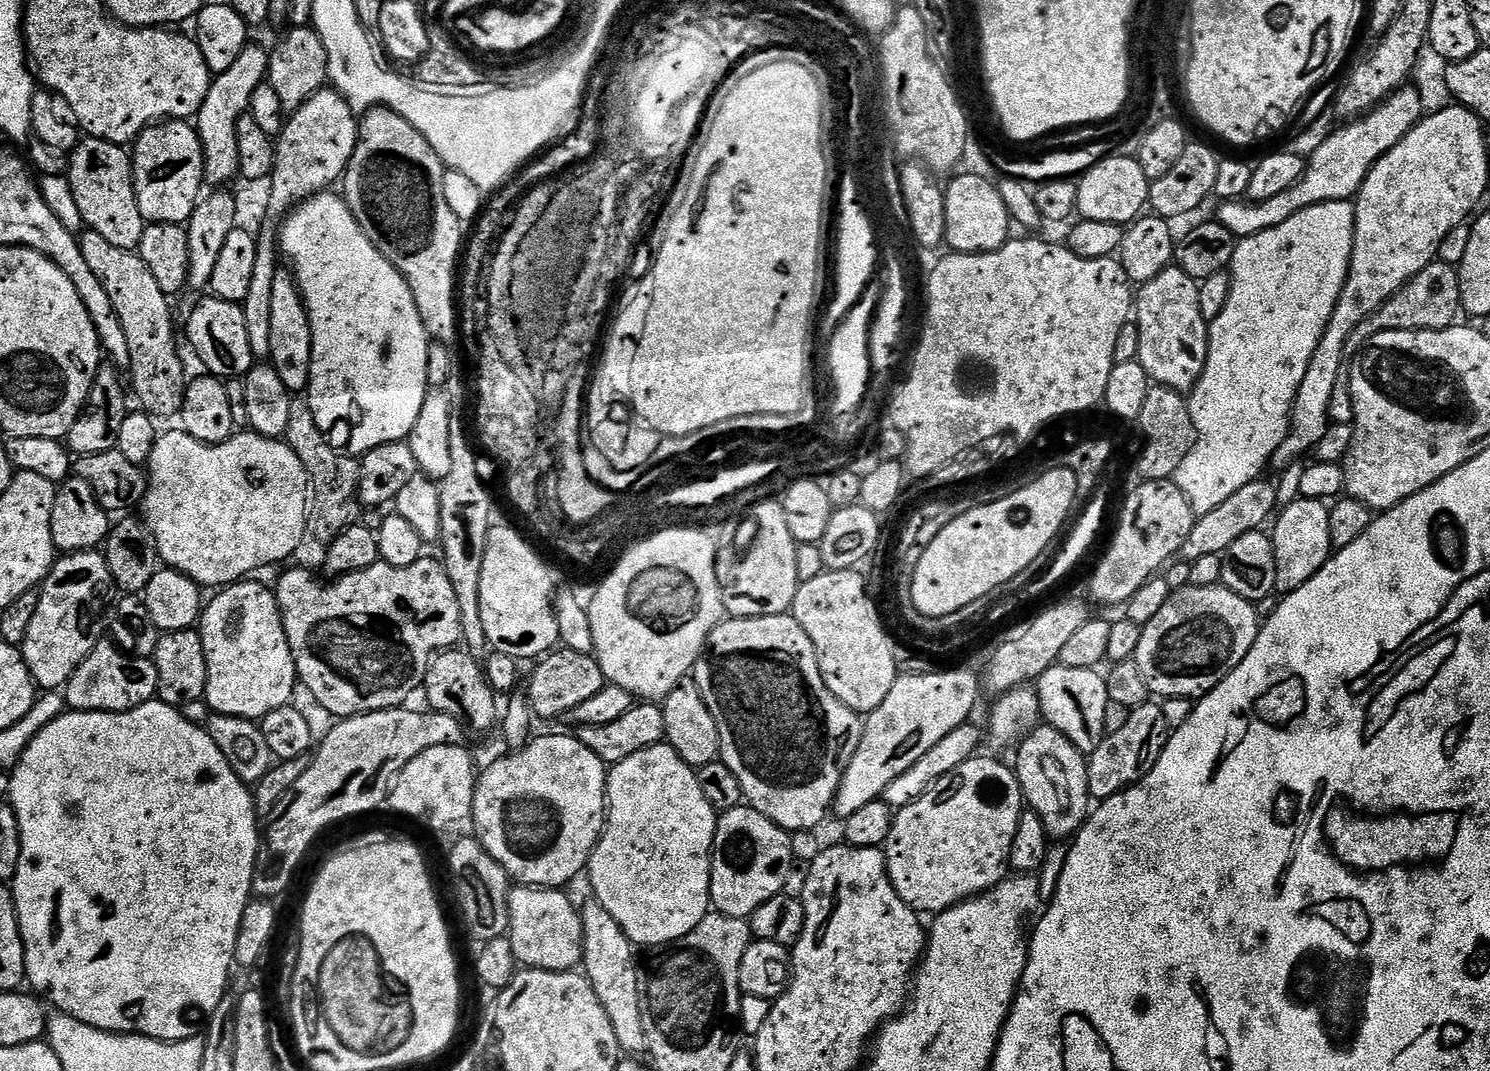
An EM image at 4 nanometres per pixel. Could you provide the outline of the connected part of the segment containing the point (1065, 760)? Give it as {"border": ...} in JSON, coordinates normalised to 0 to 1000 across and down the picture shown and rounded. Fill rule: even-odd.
{"border":[[[701,675],[693,680],[685,692],[681,702],[681,720],[688,752],[695,758],[697,764],[699,764],[699,771],[702,771],[707,785],[714,786],[721,782],[732,761],[730,711],[728,703],[723,700],[715,689],[715,685]]]}

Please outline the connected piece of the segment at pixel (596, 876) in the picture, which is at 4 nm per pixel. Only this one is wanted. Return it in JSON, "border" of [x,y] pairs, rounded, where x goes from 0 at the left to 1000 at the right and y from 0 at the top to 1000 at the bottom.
{"border":[[[448,693],[440,695],[434,700],[428,700],[428,704],[423,704],[423,708],[410,714],[408,722],[408,753],[405,778],[403,779],[402,786],[400,787],[400,792],[397,796],[397,802],[395,804],[393,818],[397,821],[397,836],[401,842],[404,842],[404,846],[407,846],[407,850],[409,850],[412,861],[415,861],[415,865],[417,865],[417,868],[423,875],[425,882],[450,882],[455,876],[463,872],[463,868],[466,868],[466,865],[468,865],[468,861],[471,861],[471,857],[475,854],[477,851],[478,843],[478,787],[481,778],[482,760],[477,753],[477,749],[474,749],[474,745],[471,741],[471,734],[468,734],[467,723],[468,718],[464,717],[460,711],[458,711],[458,708]]]}

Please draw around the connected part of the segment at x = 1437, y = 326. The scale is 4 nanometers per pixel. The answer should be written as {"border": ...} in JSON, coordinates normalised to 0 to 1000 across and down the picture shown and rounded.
{"border":[[[962,245],[943,265],[938,273],[931,280],[928,286],[925,289],[918,298],[915,298],[909,311],[907,312],[904,319],[904,325],[902,328],[903,333],[908,334],[911,332],[913,326],[921,317],[923,312],[936,307],[944,308],[957,308],[962,307],[966,309],[974,305],[981,292],[980,287],[980,259],[978,251],[974,246],[968,246]]]}

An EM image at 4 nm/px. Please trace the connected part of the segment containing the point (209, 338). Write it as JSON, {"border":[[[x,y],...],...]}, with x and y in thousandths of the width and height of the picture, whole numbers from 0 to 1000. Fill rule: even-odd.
{"border":[[[142,275],[138,275],[138,280],[134,280],[129,288],[129,292],[126,295],[126,317],[129,320],[129,325],[132,328],[132,332],[138,340],[139,346],[143,351],[148,353],[163,353],[170,339],[168,331],[167,313],[165,310],[165,297],[163,287],[157,282],[152,282],[149,278]]]}

